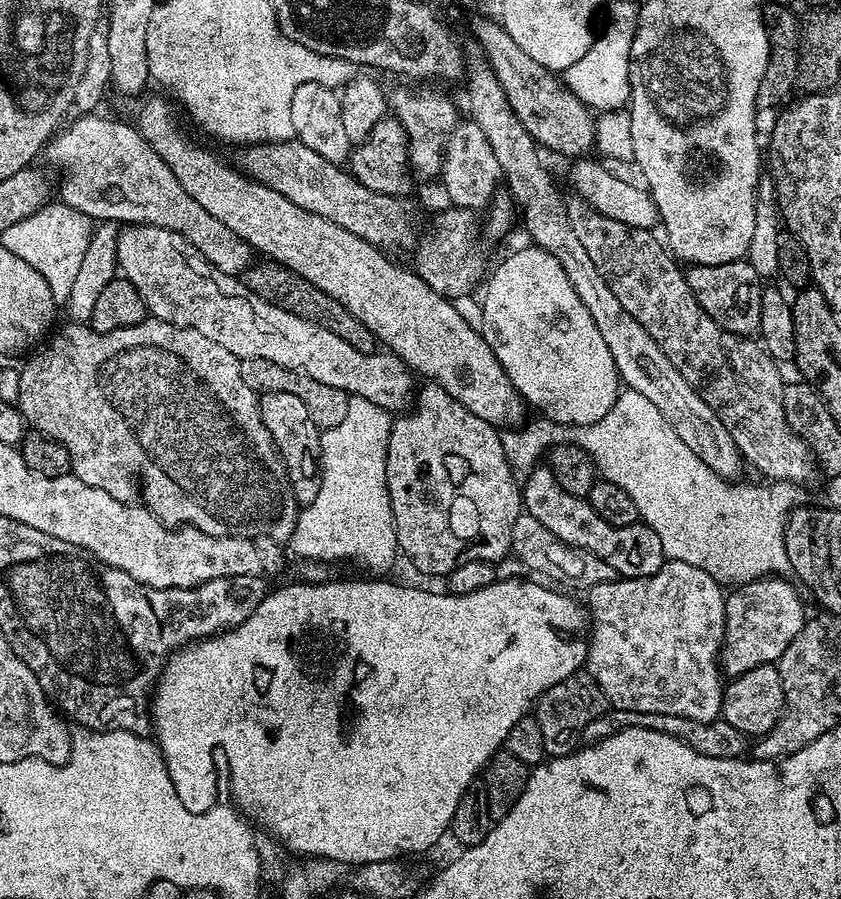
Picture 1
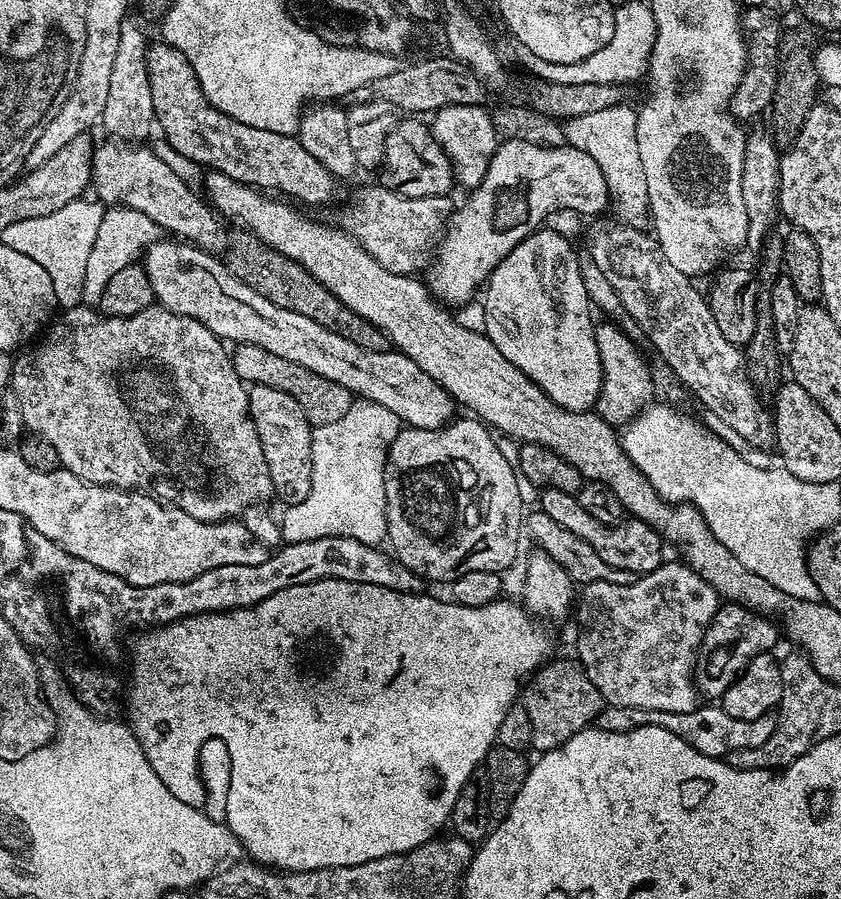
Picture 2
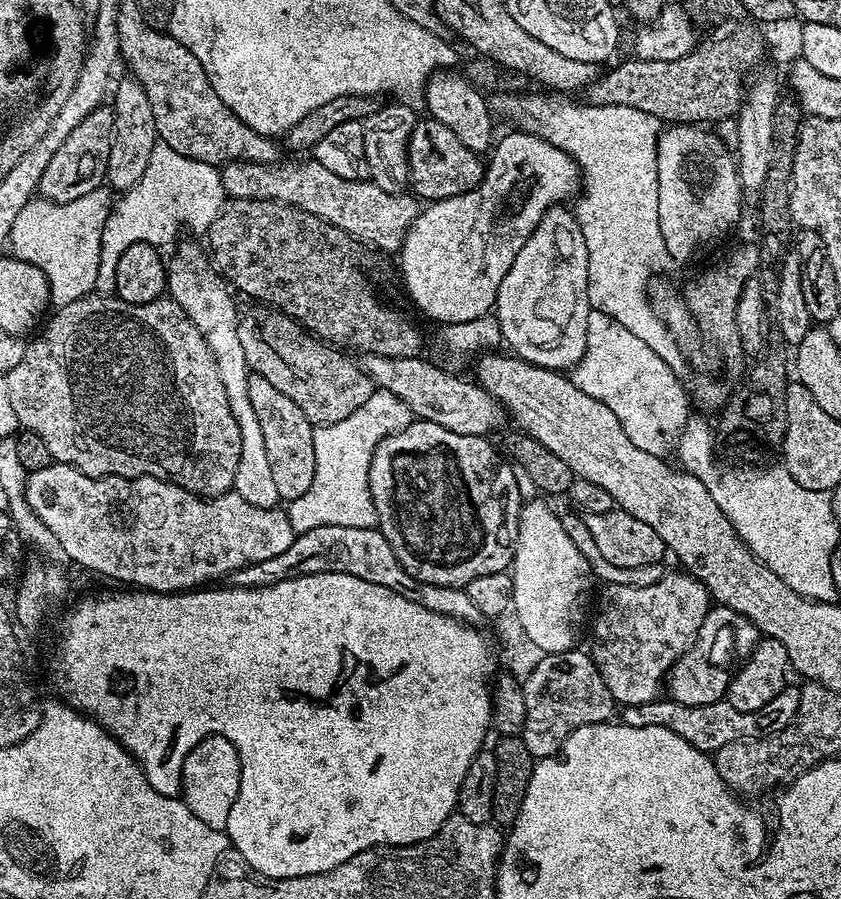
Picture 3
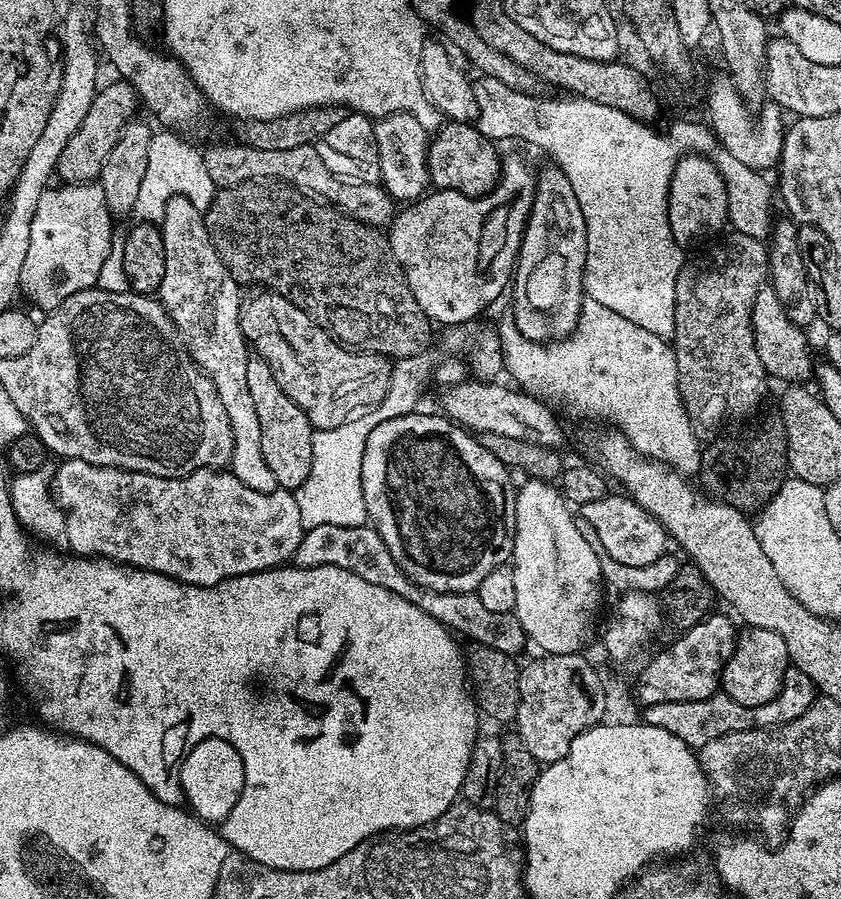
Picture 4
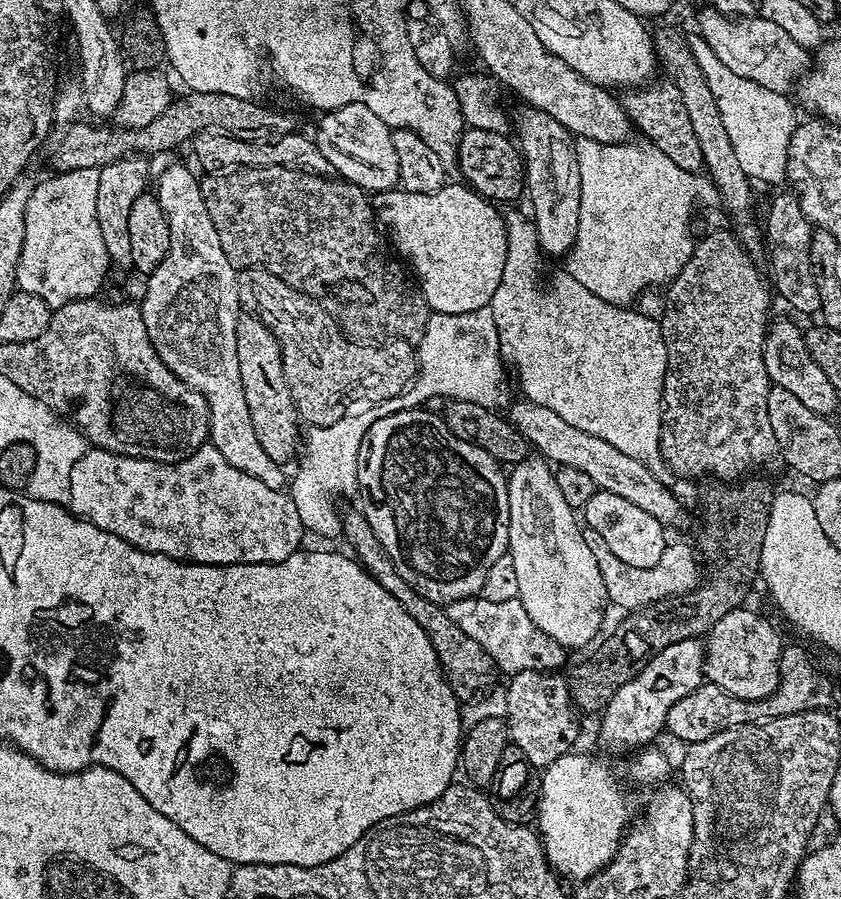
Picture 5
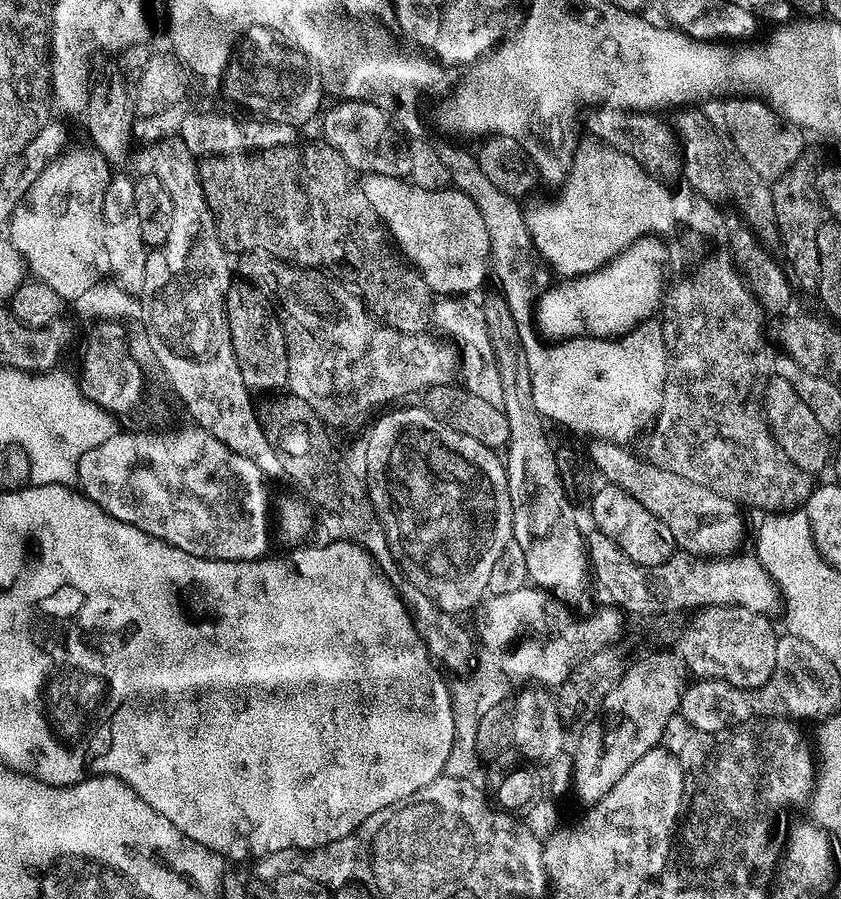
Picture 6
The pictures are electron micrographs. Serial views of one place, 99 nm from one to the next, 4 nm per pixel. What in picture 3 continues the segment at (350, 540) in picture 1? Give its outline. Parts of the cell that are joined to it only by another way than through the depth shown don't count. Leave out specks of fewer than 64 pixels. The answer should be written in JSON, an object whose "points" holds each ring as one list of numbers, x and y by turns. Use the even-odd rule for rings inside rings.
{"points":[[374,390,354,414,342,418,342,422,333,424,322,424,313,427,314,434,314,486,302,494,302,498,291,501,286,511,290,518,290,526,299,534,306,530,314,530,314,526,358,526,359,528,370,528,376,524,376,511,370,494,370,462,374,450,379,446,381,440,386,436,392,436,398,430,412,424,414,417,410,406,402,402,394,394,383,390]]}

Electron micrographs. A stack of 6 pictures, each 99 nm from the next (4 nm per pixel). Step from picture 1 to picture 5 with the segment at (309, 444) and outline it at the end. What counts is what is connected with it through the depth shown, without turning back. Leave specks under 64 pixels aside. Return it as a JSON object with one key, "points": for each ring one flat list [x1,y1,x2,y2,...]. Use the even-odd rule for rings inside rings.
{"points":[[255,314,241,315,236,337,238,374,242,374,242,390,246,394,246,406,250,406,250,422,254,422,254,434,258,434,258,442,268,457,278,465,288,466,292,459,292,463,297,459,302,448,302,421,288,389,278,338]]}

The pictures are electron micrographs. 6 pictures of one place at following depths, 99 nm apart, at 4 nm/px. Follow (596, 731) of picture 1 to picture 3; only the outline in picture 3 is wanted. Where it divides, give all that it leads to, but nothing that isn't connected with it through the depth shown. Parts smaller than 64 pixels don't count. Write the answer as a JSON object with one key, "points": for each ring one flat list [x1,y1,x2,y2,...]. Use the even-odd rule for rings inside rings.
{"points":[[784,687,776,695,776,699,772,701,771,705,763,708,761,712,739,712,734,710,734,706,728,704,727,699,702,706,686,706,671,698,657,698,648,704,625,707,622,723,634,728,662,726,666,730,678,734,678,738,690,742,690,746,694,746,699,752,715,754,719,748,726,746,726,742,753,740,768,736,771,732,782,731,794,719,800,705,801,689,792,687]]}

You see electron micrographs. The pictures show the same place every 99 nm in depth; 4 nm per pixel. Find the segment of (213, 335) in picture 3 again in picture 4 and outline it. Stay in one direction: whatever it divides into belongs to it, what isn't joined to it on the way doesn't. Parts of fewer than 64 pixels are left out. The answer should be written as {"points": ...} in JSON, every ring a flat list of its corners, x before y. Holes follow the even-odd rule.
{"points":[[183,195,175,196,169,201,165,208,164,219,158,227,166,246,166,274,162,274,158,299,168,312,168,317,174,322,176,329,180,331,180,338,188,349,188,353,191,354,192,360,212,379,218,390,218,398,222,398,222,406,226,406,226,414,230,418,230,430,234,434,230,470,236,475,238,482,246,482,250,490,277,491,278,485,274,474,270,466,266,466,266,458,262,458,262,426,258,426,258,413,254,411,254,401,250,399,250,389,246,386,246,366,250,355,250,345,245,340,240,325,241,285,237,284,230,270,226,270,222,258,218,258,208,227,204,225,202,212]]}

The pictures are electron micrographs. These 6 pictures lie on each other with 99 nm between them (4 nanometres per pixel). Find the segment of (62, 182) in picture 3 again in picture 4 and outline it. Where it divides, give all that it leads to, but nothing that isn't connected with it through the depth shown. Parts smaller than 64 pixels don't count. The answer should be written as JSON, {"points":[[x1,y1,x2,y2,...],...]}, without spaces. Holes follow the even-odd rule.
{"points":[[117,79,116,84,108,84,99,89,90,102,90,111,82,118,82,126,70,142,66,142,66,150,62,150,62,158,56,167,59,179,65,184,91,184,99,181,100,171,106,162,106,154,114,150,114,142,118,142,120,132,129,120,137,115,138,95,134,86,126,80]]}

